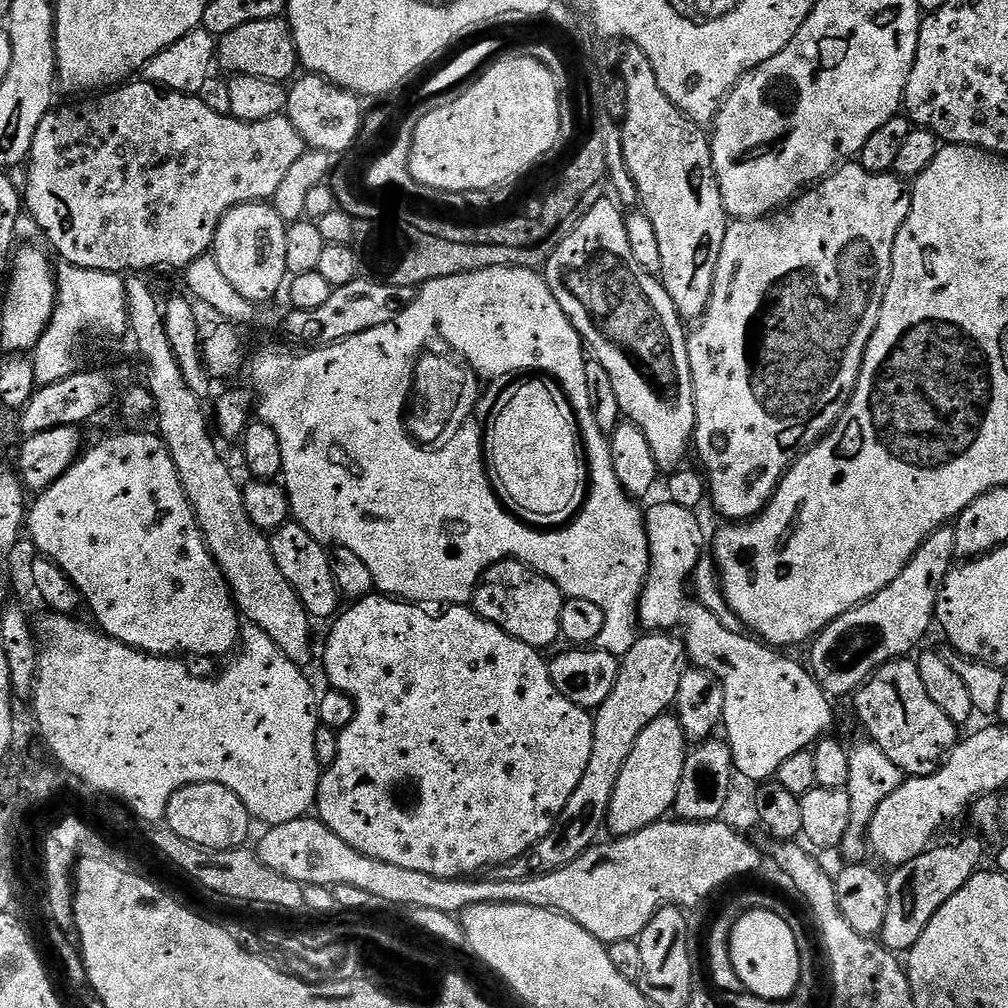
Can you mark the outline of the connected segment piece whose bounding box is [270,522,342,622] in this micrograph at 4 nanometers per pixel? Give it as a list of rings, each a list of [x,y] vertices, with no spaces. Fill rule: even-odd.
[[[289,522],[271,533],[272,553],[274,562],[278,562],[278,570],[282,570],[282,578],[294,586],[294,594],[306,606],[309,616],[313,621],[331,621],[341,611],[342,593],[334,582],[332,573],[332,556],[329,549],[320,541],[314,539],[301,524]]]

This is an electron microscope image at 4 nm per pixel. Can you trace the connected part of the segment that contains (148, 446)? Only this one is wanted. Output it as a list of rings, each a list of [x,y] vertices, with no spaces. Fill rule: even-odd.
[[[155,431],[152,432],[116,432],[113,436],[108,436],[105,440],[100,440],[97,442],[93,448],[85,447],[83,451],[80,453],[80,459],[76,461],[75,464],[71,464],[70,467],[66,470],[66,474],[62,478],[58,478],[49,486],[45,492],[39,493],[35,497],[36,500],[31,501],[30,507],[26,512],[26,532],[27,535],[32,535],[32,544],[37,548],[39,555],[41,557],[47,558],[55,562],[57,567],[61,568],[64,571],[65,575],[70,578],[70,582],[72,585],[76,587],[80,591],[83,603],[88,604],[88,608],[92,611],[92,616],[94,619],[100,623],[99,631],[103,633],[103,635],[111,636],[112,639],[117,640],[118,642],[122,642],[126,646],[130,646],[131,648],[137,648],[139,652],[149,652],[152,656],[171,656],[175,657],[177,654],[184,654],[180,652],[189,652],[192,656],[224,656],[227,657],[229,654],[235,653],[238,648],[238,641],[240,638],[240,629],[242,627],[242,617],[239,612],[236,610],[236,601],[232,598],[232,591],[228,589],[228,583],[224,580],[224,575],[220,572],[220,567],[216,565],[214,562],[214,558],[211,554],[208,553],[208,547],[206,546],[206,542],[204,541],[204,535],[202,534],[202,530],[198,526],[198,522],[196,521],[196,515],[194,514],[194,510],[190,506],[190,502],[186,498],[186,494],[182,490],[182,482],[178,478],[178,470],[174,470],[174,458],[170,458],[170,450],[166,445],[164,445],[164,441],[160,439],[159,435]]]

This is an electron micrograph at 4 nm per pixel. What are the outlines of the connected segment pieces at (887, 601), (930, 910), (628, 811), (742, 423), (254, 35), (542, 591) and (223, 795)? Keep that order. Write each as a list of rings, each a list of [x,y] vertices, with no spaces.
[[[954,527],[939,528],[914,553],[908,565],[902,570],[902,574],[898,574],[898,578],[894,578],[894,582],[890,582],[890,586],[886,586],[878,594],[871,596],[869,600],[863,600],[857,608],[851,608],[846,614],[838,617],[834,623],[825,626],[823,632],[810,644],[810,649],[812,648],[810,671],[820,684],[820,689],[827,692],[832,698],[837,698],[836,696],[851,697],[883,664],[907,657],[912,654],[912,651],[915,653],[917,651],[916,643],[927,634],[928,627],[933,627],[938,594],[956,559]]]
[[[964,836],[960,844],[940,844],[918,854],[910,862],[893,867],[888,881],[888,897],[886,898],[886,918],[882,918],[882,930],[878,937],[879,943],[893,954],[906,954],[922,938],[922,930],[930,926],[930,918],[938,914],[938,910],[970,878],[981,871],[984,860],[984,844],[976,836]]]
[[[672,714],[660,716],[654,722],[650,722],[650,726],[646,726],[646,730],[642,730],[642,734],[638,734],[638,742],[634,742],[634,750],[630,754],[630,758],[626,758],[626,766],[622,766],[618,786],[610,798],[606,828],[609,833],[612,831],[613,837],[619,838],[634,834],[646,826],[657,824],[673,811],[678,794],[678,782],[682,778],[682,766],[688,757],[689,748],[690,742],[684,737],[680,721]]]
[[[849,162],[841,164],[835,172],[819,184],[803,191],[795,200],[787,205],[786,210],[777,210],[771,216],[763,216],[757,220],[732,220],[726,230],[726,238],[722,238],[722,254],[718,258],[718,270],[714,270],[714,286],[710,294],[710,302],[708,309],[704,311],[704,315],[700,317],[696,328],[687,333],[688,338],[688,357],[690,358],[690,374],[692,375],[692,385],[694,386],[694,410],[696,411],[696,434],[694,437],[694,452],[700,455],[700,460],[704,463],[702,467],[703,475],[706,477],[706,492],[710,497],[710,504],[717,508],[728,522],[747,522],[761,512],[763,508],[770,502],[772,495],[776,493],[776,488],[780,484],[780,480],[789,468],[800,456],[803,456],[808,449],[812,448],[819,442],[827,432],[832,431],[832,427],[839,422],[840,415],[844,412],[844,407],[850,402],[850,398],[856,389],[856,383],[860,377],[862,370],[862,362],[866,354],[866,346],[870,342],[870,338],[874,334],[874,330],[878,326],[878,314],[882,310],[882,298],[886,294],[886,286],[890,286],[890,270],[892,269],[892,255],[894,254],[894,238],[898,238],[898,230],[902,230],[902,226],[906,222],[906,218],[910,214],[910,206],[912,205],[911,195],[906,194],[906,184],[901,177],[887,172],[867,172],[859,162]]]
[[[262,18],[262,22],[246,22],[246,26],[230,30],[230,34],[219,37],[216,59],[219,67],[224,67],[228,74],[273,80],[279,84],[291,81],[298,69],[292,28],[284,18]]]
[[[511,559],[491,564],[480,575],[470,604],[482,619],[494,622],[494,626],[518,638],[518,642],[526,642],[526,646],[537,650],[545,650],[555,640],[561,639],[560,619],[565,599],[564,593],[553,580],[525,563]]]
[[[187,784],[174,794],[174,798],[170,798],[164,820],[169,832],[209,852],[225,852],[249,843],[248,807],[238,798],[238,794],[221,784]]]

